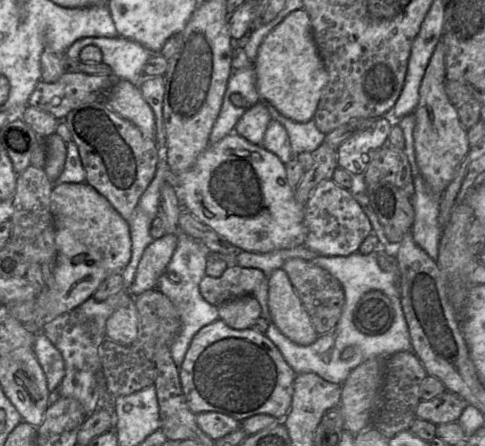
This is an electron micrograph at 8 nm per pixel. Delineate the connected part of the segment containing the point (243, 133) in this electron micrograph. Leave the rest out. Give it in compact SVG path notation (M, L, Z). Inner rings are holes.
M259 102L246 110L236 123L234 132L253 144L261 145L272 119L267 107Z

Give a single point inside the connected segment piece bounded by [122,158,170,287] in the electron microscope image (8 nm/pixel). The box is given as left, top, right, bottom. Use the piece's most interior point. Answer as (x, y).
(148, 206)

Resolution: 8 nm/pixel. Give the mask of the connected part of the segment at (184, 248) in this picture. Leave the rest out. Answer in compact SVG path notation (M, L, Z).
M179 231L177 247L165 272L159 277L157 282L156 288L171 300L182 322L181 332L170 346L171 356L177 367L182 365L195 334L204 326L219 319L218 307L208 303L199 290L199 284L206 275L207 256L209 253L201 240L196 240L188 234Z

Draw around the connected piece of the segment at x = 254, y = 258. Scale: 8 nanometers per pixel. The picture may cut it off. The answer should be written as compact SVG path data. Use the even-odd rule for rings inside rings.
M305 245L290 249L274 250L268 253L237 251L235 264L243 268L257 268L269 275L272 271L282 268L284 262L290 258L312 261L316 256L318 256L316 252Z

